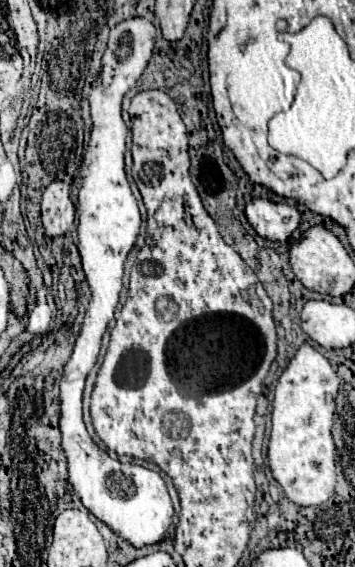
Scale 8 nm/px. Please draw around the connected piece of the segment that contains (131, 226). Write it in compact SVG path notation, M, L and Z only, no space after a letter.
M130 18L112 28L106 52L102 56L100 82L90 94L92 132L88 150L80 167L82 180L76 212L80 220L77 229L77 247L82 256L82 270L86 274L86 282L90 284L92 290L92 300L82 330L76 338L72 358L68 360L60 380L60 406L62 406L60 430L62 430L62 448L68 458L68 474L70 474L68 482L72 484L82 504L120 538L130 542L134 548L158 544L166 538L168 528L172 524L174 506L168 496L166 484L158 476L158 472L136 464L130 464L130 472L122 472L122 464L118 460L112 460L106 452L102 452L94 444L82 422L82 390L88 372L94 368L98 360L102 334L106 332L108 322L114 318L118 294L122 290L124 262L132 246L136 244L140 232L142 222L140 210L124 172L128 128L122 120L120 108L124 94L130 88L134 88L136 80L142 76L152 56L154 34L156 28L146 18Z

